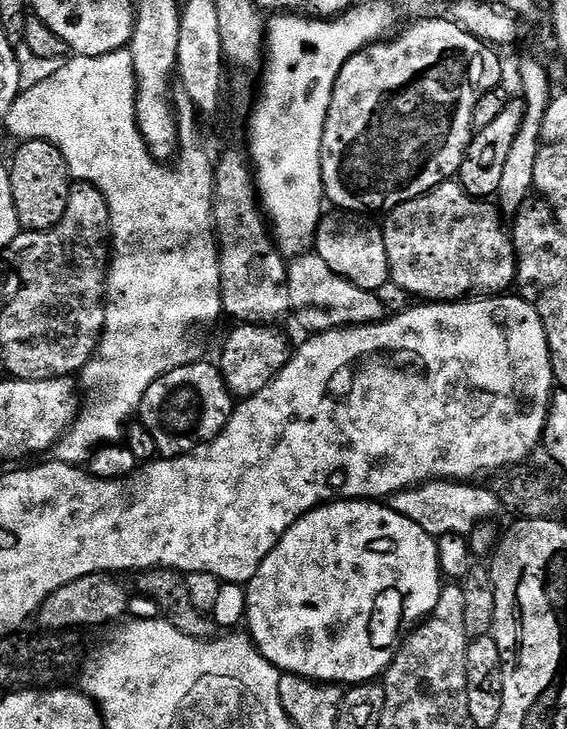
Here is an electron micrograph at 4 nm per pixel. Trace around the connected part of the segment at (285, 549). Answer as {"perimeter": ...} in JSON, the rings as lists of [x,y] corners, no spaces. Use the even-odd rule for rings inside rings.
{"perimeter":[[[334,500],[310,510],[270,550],[270,554],[258,566],[258,574],[246,585],[247,591],[247,635],[251,636],[253,644],[275,668],[290,676],[301,676],[307,680],[315,680],[318,684],[335,684],[337,686],[353,686],[375,681],[383,677],[386,669],[392,665],[396,657],[396,647],[401,643],[409,626],[415,626],[434,610],[440,597],[442,573],[439,566],[439,550],[437,541],[418,522],[410,522],[402,514],[388,507],[387,503],[375,500]]]}

